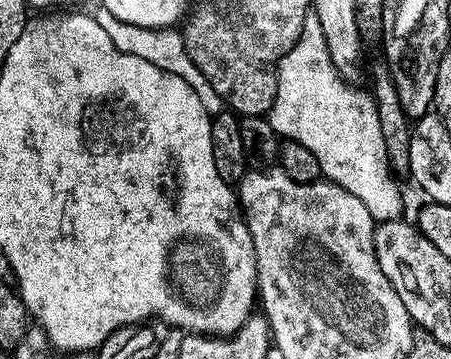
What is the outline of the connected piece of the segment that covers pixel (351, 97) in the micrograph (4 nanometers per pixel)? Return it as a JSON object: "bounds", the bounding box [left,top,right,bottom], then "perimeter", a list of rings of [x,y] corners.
{"bounds":[266,16,404,222],"perimeter":[[[307,16],[297,43],[279,60],[277,68],[277,95],[270,113],[266,114],[267,122],[273,127],[273,131],[279,134],[280,138],[299,141],[301,147],[309,147],[317,163],[321,163],[323,177],[335,185],[345,187],[349,195],[357,195],[357,199],[365,203],[369,215],[375,222],[400,220],[404,216],[403,193],[399,190],[400,182],[391,172],[386,159],[385,142],[381,135],[381,122],[375,98],[370,92],[362,93],[361,90],[355,89],[359,87],[344,81],[339,72],[331,66],[329,47],[325,43],[325,35],[321,31],[318,17]]]}

